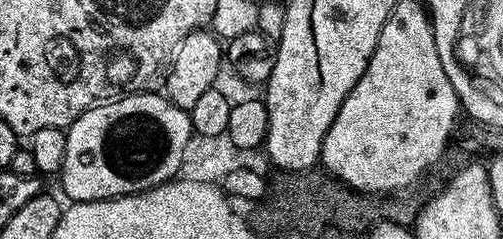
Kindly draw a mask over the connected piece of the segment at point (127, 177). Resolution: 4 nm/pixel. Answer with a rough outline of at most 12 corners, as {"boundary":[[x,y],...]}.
{"boundary":[[125,93],[66,129],[74,203],[179,176],[191,114]]}

